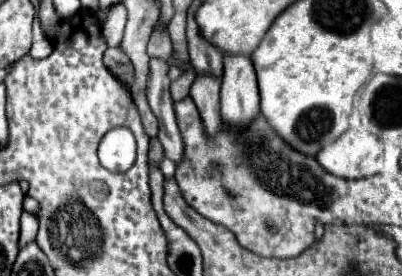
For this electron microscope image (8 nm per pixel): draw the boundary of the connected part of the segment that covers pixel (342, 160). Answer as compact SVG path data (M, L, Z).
M352 102L352 114L350 114L350 118L348 118L348 130L338 138L338 142L332 142L330 146L324 146L320 152L318 152L318 162L328 170L328 172L332 172L334 176L342 176L342 178L366 178L366 176L374 176L374 174L378 174L380 172L380 168L382 168L382 152L384 152L384 148L382 148L382 142L380 142L380 138L376 138L374 134L370 134L368 130L366 130L366 126L362 124L362 120L360 120L360 113L353 109Z

